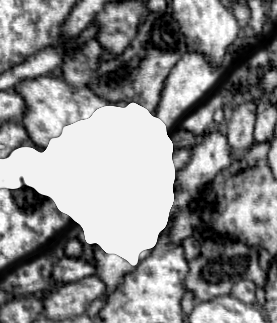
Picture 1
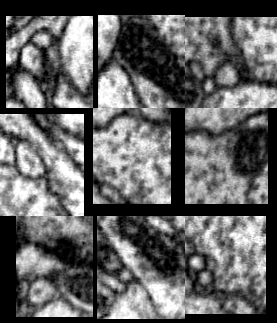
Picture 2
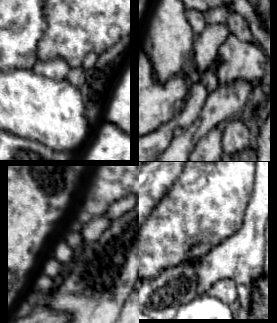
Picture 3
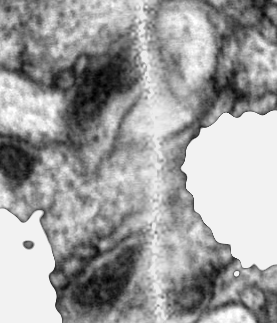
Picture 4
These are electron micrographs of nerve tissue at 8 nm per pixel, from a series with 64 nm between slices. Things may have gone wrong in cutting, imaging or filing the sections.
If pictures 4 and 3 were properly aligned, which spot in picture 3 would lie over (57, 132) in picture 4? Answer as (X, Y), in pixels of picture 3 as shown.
(71, 134)

